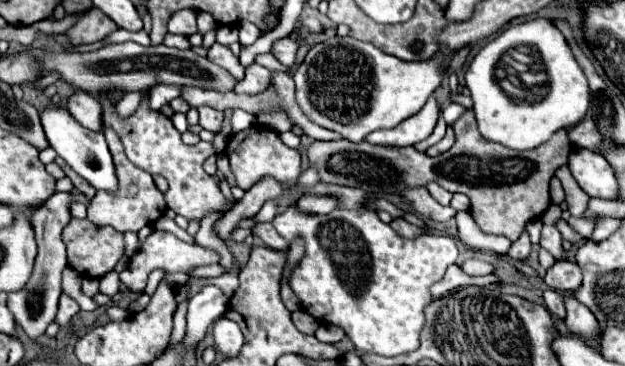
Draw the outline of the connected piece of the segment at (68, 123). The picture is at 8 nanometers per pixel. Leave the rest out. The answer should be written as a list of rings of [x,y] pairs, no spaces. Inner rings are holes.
[[[45,107],[41,111],[41,123],[47,135],[47,141],[51,143],[51,147],[57,151],[57,155],[61,155],[83,179],[87,179],[95,189],[105,189],[105,191],[115,191],[117,187],[117,179],[115,179],[115,167],[113,167],[113,159],[105,141],[103,133],[95,133],[91,129],[85,129],[83,125],[79,125],[73,115],[65,109],[65,107]]]

